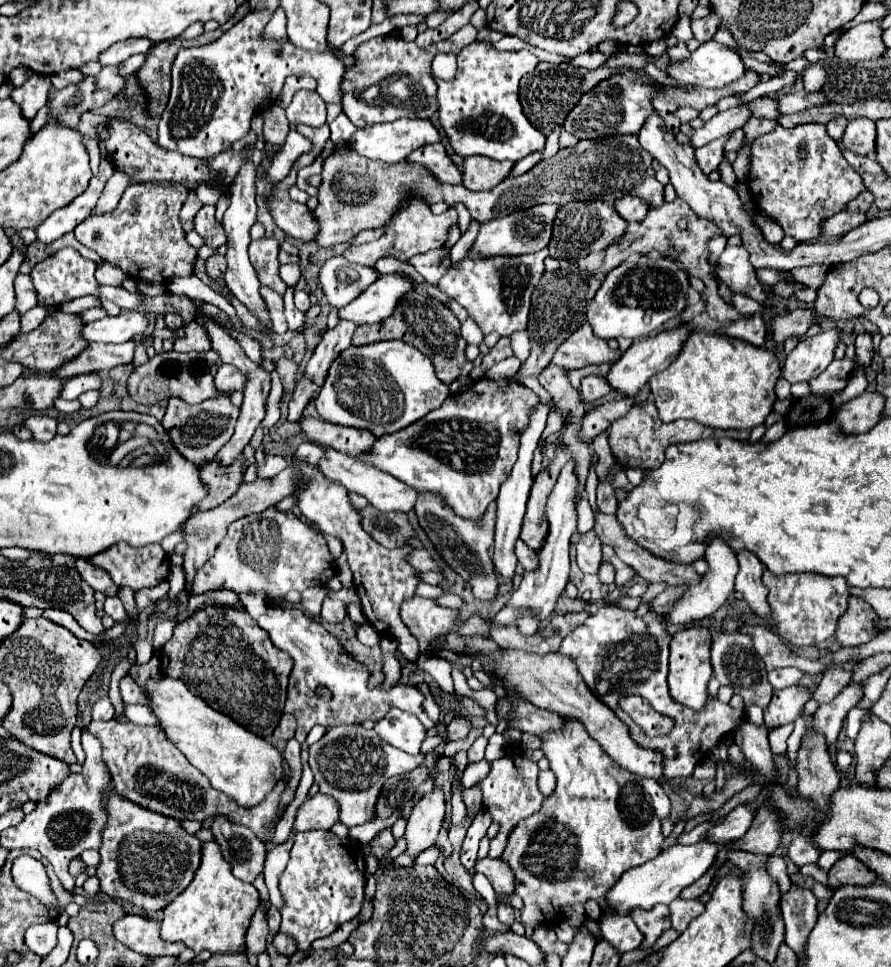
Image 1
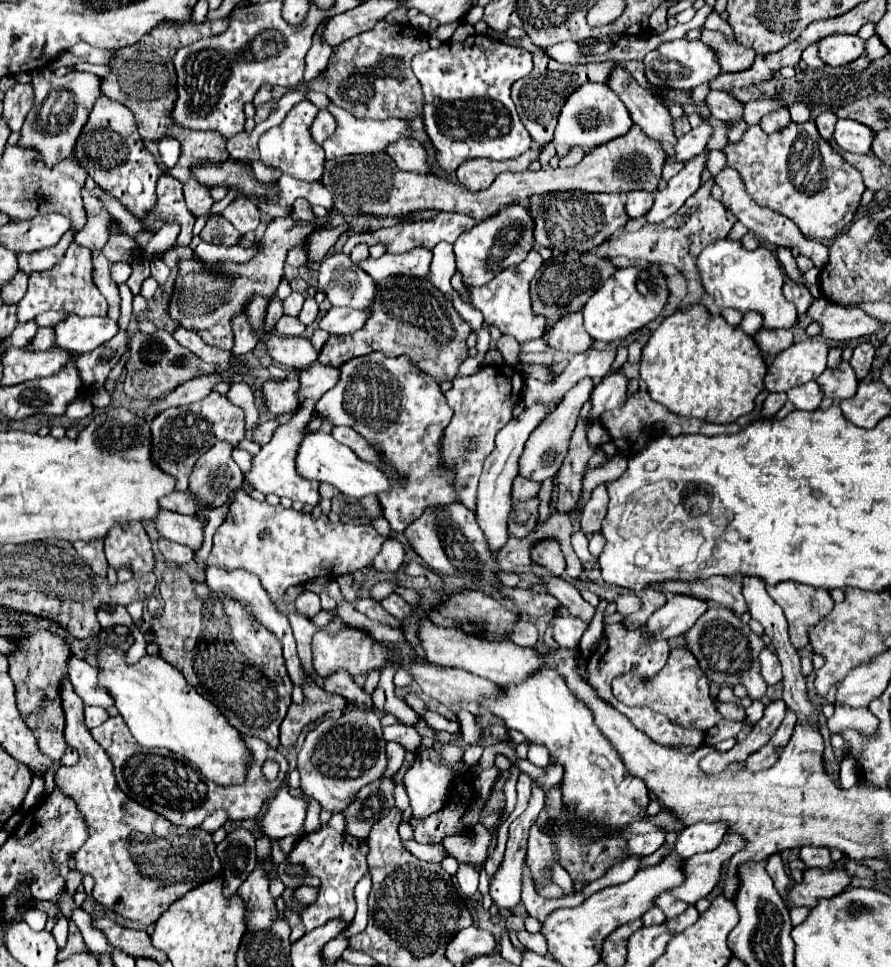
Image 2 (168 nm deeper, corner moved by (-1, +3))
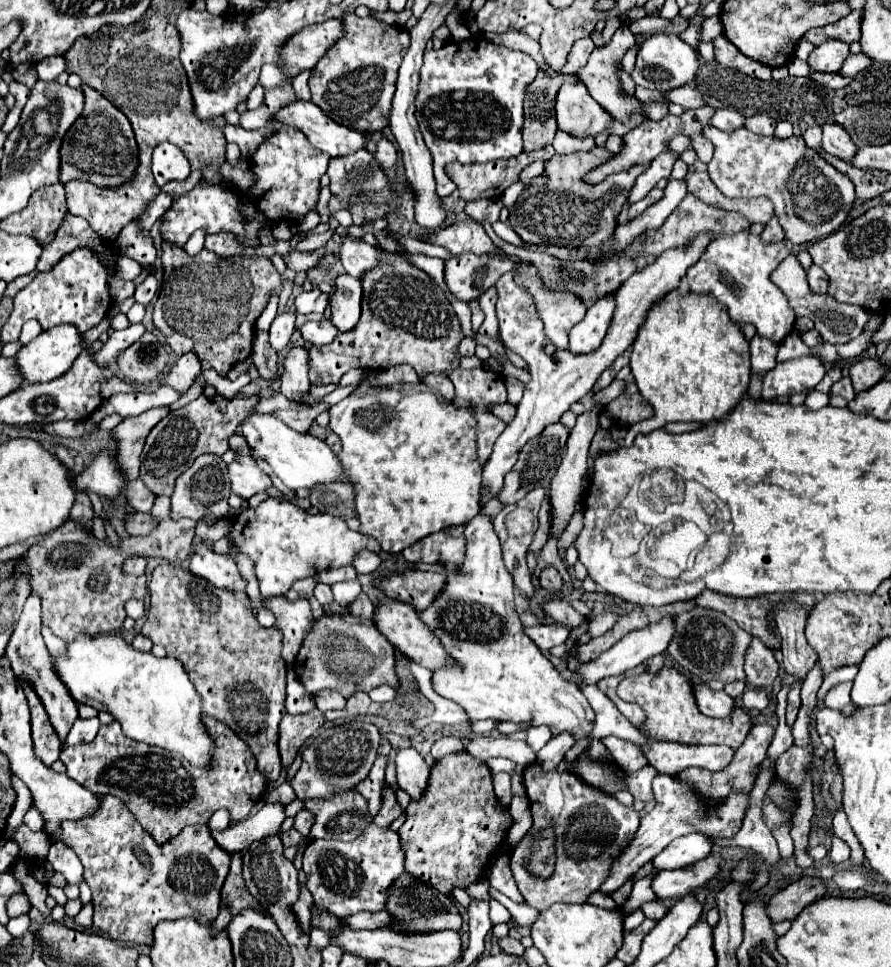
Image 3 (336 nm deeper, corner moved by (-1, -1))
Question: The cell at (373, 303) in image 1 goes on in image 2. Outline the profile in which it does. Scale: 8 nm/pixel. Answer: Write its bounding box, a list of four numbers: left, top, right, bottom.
[320,306,370,334]

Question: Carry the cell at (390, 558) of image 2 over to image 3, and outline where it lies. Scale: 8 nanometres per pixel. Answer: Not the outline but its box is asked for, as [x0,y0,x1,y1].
[352,550,380,574]

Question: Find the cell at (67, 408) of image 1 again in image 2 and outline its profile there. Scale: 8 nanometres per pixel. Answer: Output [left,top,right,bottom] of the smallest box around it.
[65,396,94,420]

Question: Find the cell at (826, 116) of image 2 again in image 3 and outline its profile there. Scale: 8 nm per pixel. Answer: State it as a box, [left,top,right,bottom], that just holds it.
[802,125,822,151]

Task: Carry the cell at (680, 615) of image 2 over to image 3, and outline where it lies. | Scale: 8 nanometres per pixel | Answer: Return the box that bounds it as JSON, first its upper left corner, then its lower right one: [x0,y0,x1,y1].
[560,614,674,688]

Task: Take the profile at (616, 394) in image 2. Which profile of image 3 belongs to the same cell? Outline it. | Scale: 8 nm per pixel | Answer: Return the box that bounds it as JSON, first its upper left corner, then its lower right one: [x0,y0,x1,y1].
[548,406,602,538]

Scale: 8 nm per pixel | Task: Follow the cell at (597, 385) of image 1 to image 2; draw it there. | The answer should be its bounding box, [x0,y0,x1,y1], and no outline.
[520,378,594,482]

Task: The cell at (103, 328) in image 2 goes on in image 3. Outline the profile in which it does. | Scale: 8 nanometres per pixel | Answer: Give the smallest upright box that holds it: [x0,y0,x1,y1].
[14,324,86,384]

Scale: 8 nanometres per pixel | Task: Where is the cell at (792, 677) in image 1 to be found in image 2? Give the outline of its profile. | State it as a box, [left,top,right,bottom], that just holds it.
[760,648,782,684]

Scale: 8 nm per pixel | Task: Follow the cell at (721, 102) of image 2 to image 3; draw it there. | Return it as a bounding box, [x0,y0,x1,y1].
[662,86,704,108]

